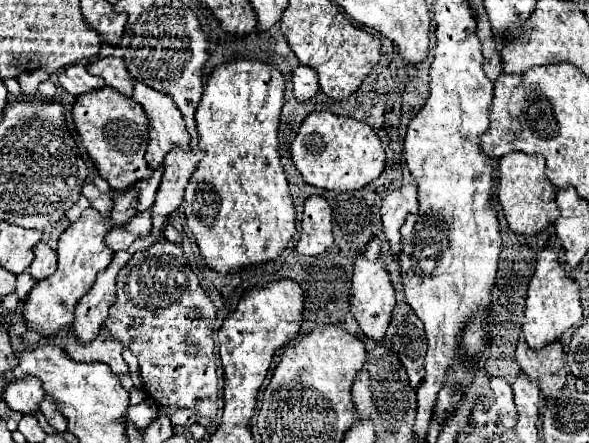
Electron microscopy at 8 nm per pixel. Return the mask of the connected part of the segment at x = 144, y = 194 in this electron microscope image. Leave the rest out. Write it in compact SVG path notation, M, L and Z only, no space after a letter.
M162 167L154 169L154 173L148 179L142 179L136 183L136 187L138 187L138 211L150 209L150 205L154 203L154 195L156 195L156 189L160 185L160 179L162 179Z

